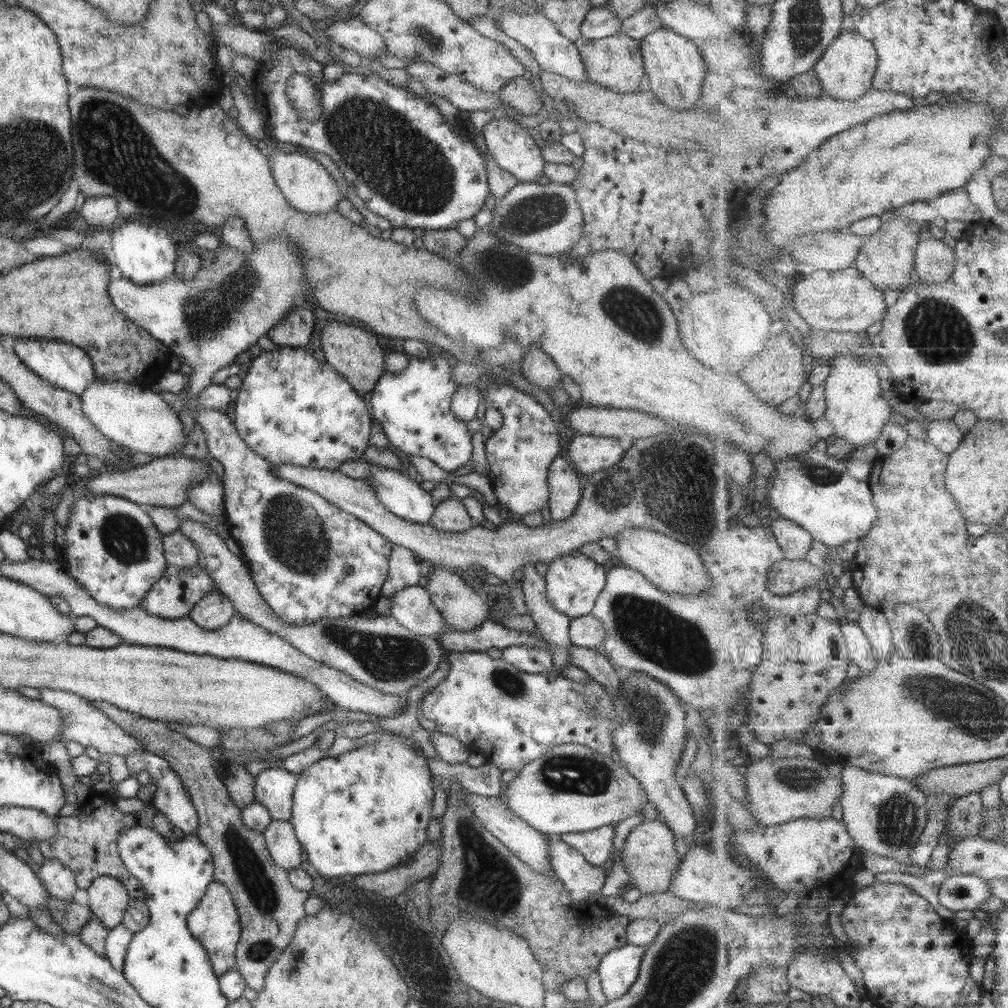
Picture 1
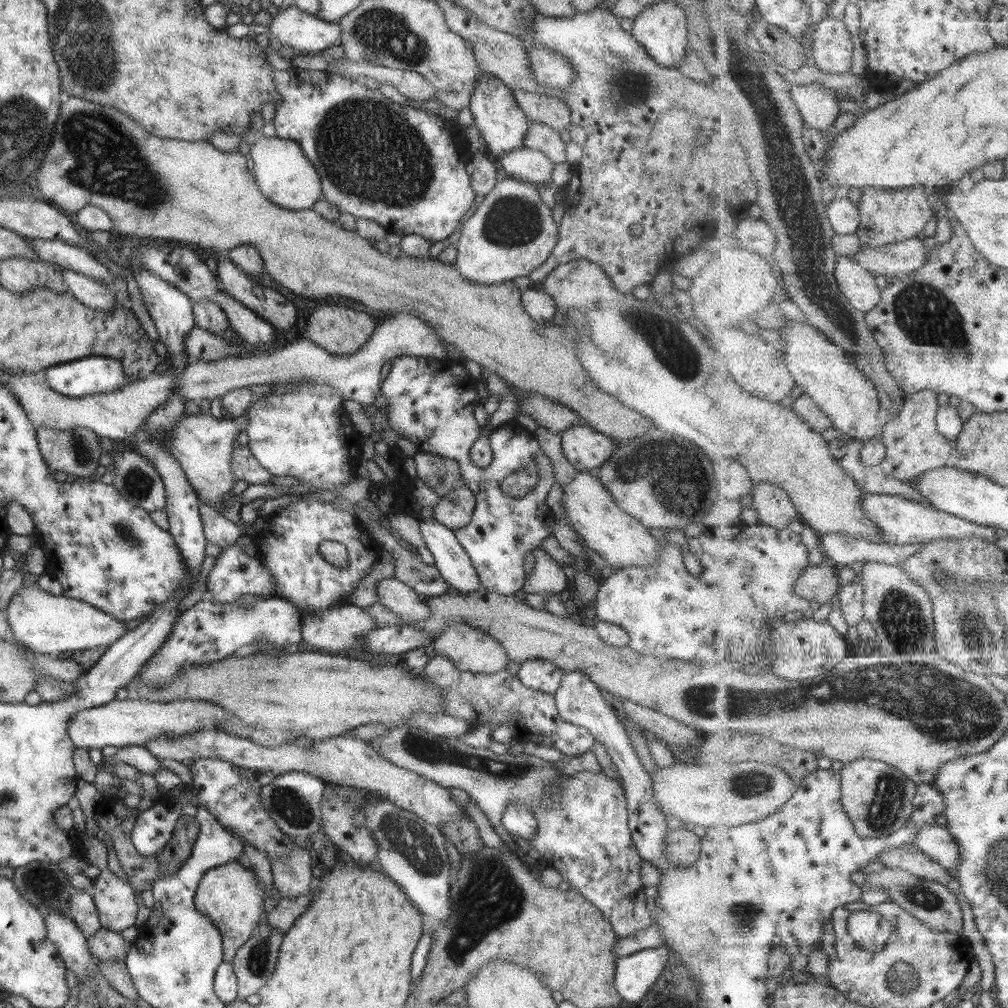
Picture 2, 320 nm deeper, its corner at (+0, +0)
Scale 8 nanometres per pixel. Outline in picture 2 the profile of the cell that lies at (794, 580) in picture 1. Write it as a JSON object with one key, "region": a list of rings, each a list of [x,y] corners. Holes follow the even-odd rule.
{"region":[[[809,565],[806,573],[799,578],[798,585],[795,586],[795,592],[804,598],[806,602],[816,600],[822,604],[835,604],[841,585],[839,584],[839,567]]]}

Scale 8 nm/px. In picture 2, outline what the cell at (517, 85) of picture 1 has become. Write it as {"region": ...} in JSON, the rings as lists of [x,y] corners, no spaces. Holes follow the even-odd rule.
{"region":[[[514,89],[512,95],[516,105],[525,113],[529,122],[546,124],[558,132],[571,128],[570,110],[561,100],[547,94],[519,89]]]}

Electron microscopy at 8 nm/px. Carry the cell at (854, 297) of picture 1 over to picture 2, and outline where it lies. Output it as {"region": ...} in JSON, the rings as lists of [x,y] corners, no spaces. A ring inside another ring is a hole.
{"region":[[[838,257],[835,276],[842,294],[857,310],[869,313],[882,303],[884,292],[879,290],[875,274],[853,258]]]}

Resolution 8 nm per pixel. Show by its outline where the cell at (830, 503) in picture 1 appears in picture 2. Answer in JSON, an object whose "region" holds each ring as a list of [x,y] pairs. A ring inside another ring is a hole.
{"region":[[[864,493],[863,510],[880,528],[880,533],[886,542],[892,545],[919,544],[942,540],[942,538],[969,538],[971,536],[980,536],[987,542],[997,544],[998,534],[1000,534],[999,527],[981,526],[971,519],[961,518],[943,511],[937,512],[937,510],[931,510],[919,502],[893,493]]]}

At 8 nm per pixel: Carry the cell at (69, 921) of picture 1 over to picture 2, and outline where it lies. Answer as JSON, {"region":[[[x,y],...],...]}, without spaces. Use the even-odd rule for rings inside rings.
{"region":[[[100,927],[97,932],[85,936],[90,953],[100,962],[124,962],[129,945],[123,941],[120,933]]]}

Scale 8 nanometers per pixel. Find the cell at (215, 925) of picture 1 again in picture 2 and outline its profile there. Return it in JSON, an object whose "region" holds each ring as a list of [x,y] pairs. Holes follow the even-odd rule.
{"region":[[[232,861],[211,867],[199,879],[194,898],[195,908],[208,916],[222,936],[222,960],[231,961],[235,951],[246,942],[264,912],[264,890],[243,863]]]}

